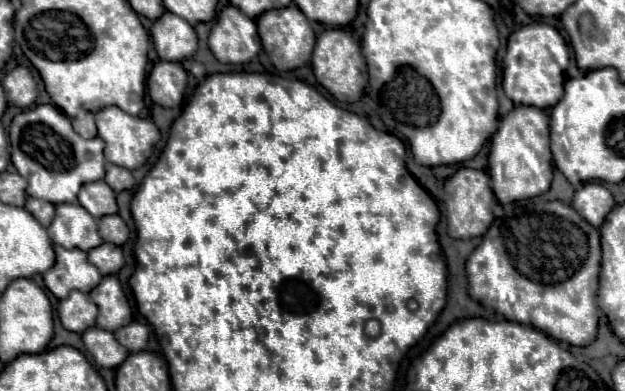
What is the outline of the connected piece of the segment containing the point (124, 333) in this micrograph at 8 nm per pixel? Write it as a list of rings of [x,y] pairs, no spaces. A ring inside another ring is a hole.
[[[132,322],[132,324],[124,326],[124,328],[120,328],[120,330],[116,332],[116,338],[118,338],[118,342],[120,342],[124,348],[128,348],[128,352],[140,352],[140,350],[146,348],[148,334],[150,334],[148,326],[138,324],[138,322]]]

